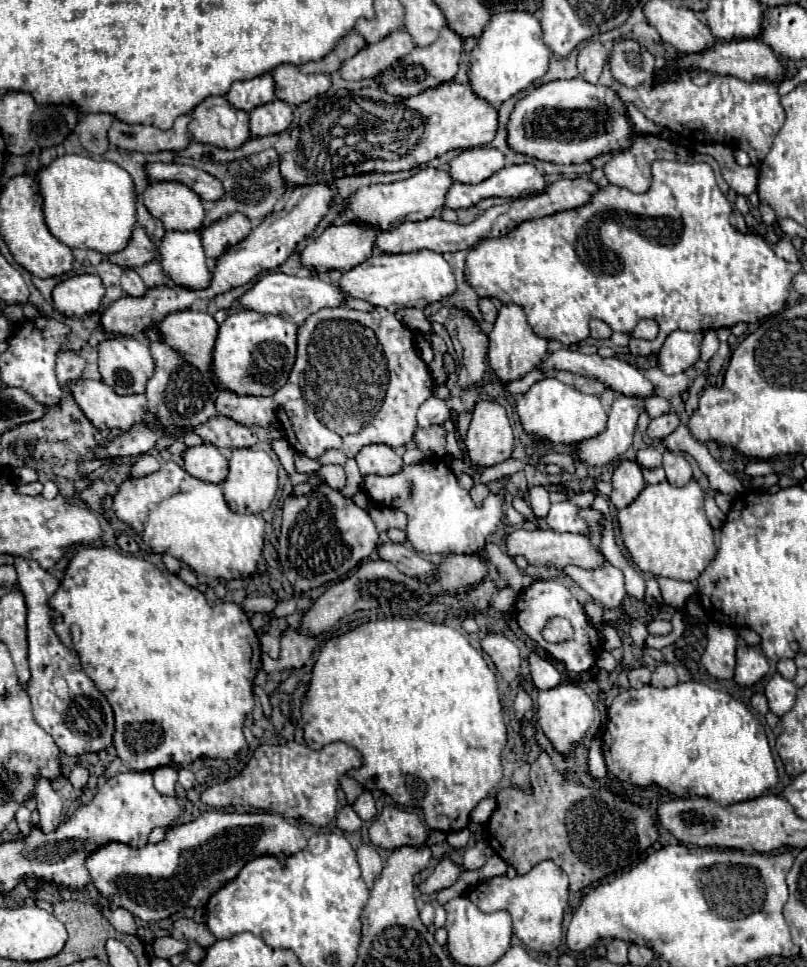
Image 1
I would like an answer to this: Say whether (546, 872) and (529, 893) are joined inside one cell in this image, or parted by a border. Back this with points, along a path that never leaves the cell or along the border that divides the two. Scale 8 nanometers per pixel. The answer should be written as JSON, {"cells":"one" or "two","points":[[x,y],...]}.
{"cells":"one","points":[[538,883]]}

